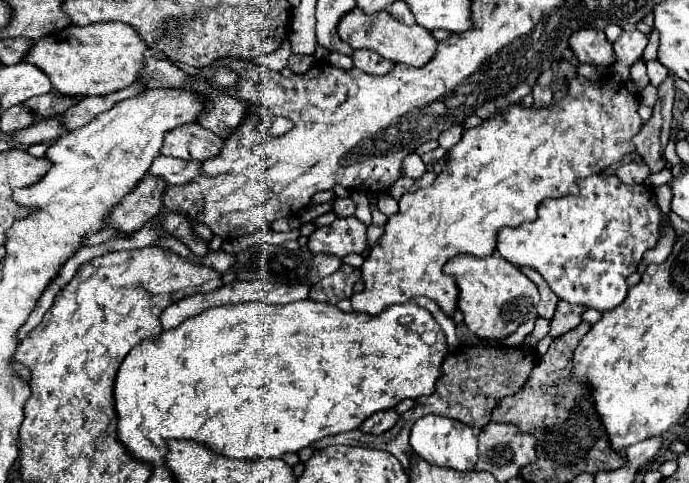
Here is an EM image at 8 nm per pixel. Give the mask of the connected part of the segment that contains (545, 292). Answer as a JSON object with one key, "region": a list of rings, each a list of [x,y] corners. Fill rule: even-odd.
{"region":[[[525,266],[525,268],[521,268],[521,272],[523,272],[529,280],[533,280],[533,282],[537,284],[539,292],[541,292],[541,302],[539,302],[539,306],[537,306],[539,316],[543,316],[543,318],[551,320],[551,318],[553,318],[553,314],[555,314],[557,302],[559,302],[557,294],[547,286],[547,282],[543,280],[543,276],[541,276],[541,274],[537,274],[537,270],[533,270],[533,268],[527,268],[527,266]]]}

